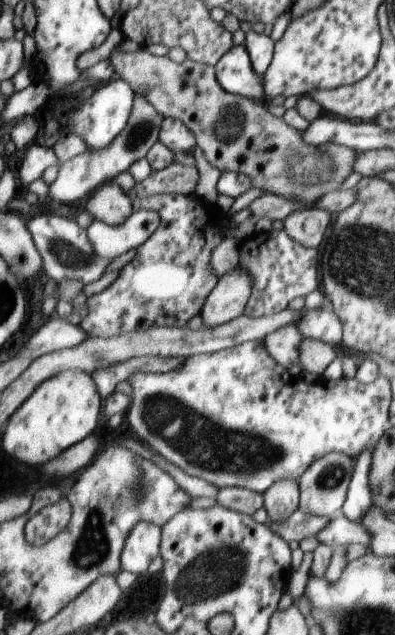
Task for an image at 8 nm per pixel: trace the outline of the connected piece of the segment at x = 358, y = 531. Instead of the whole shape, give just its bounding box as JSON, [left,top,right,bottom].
[314,513,370,549]

